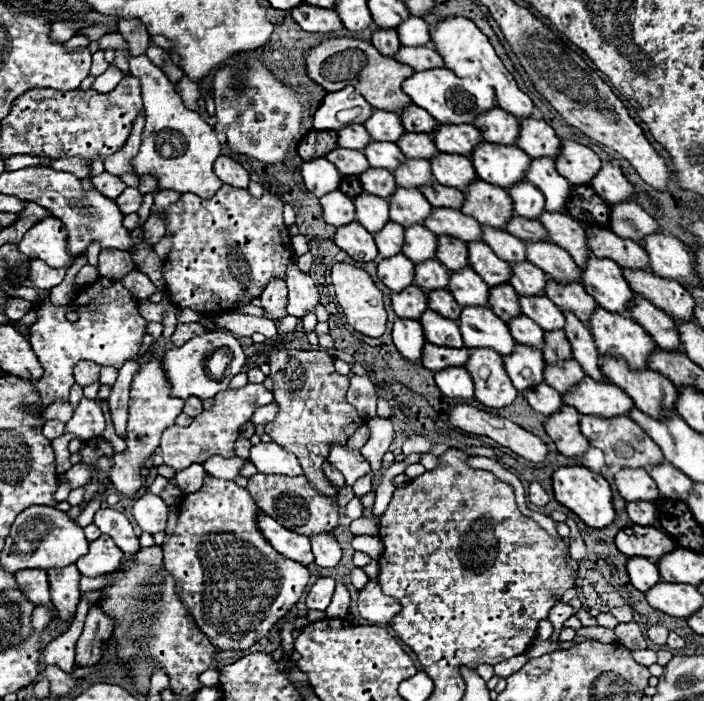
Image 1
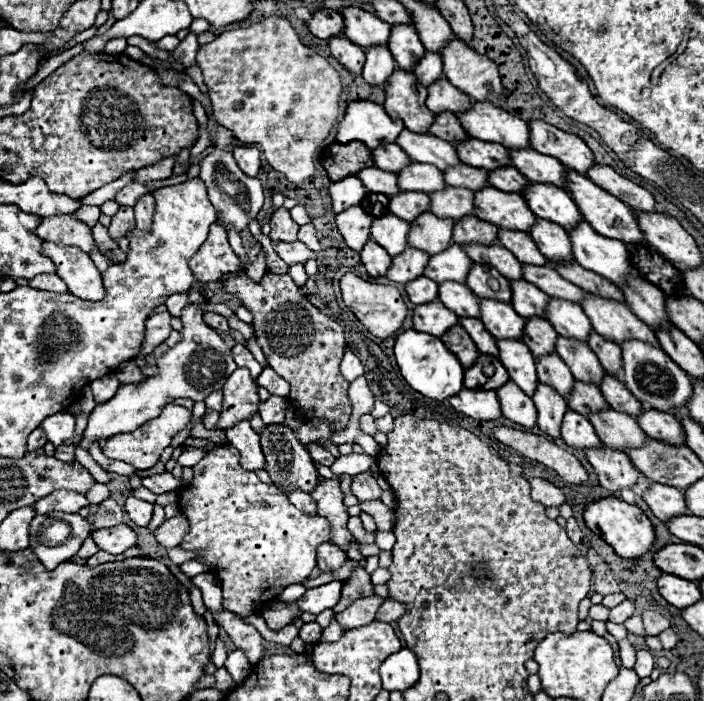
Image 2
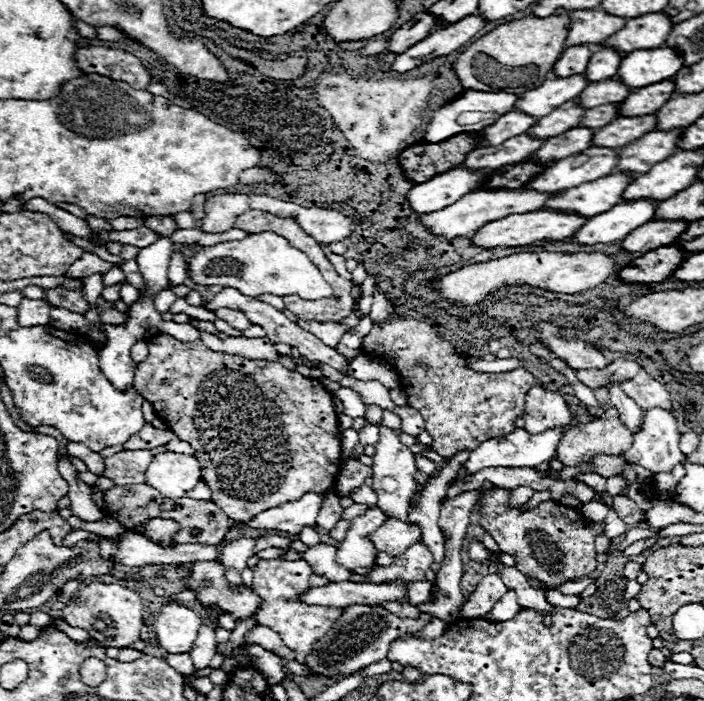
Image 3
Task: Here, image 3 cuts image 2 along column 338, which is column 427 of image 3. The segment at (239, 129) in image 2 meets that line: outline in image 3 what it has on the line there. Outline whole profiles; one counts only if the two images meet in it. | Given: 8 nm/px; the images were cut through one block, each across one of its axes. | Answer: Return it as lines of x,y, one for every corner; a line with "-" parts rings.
342,70
324,74
318,80
318,104
326,108
356,154
374,162
396,158
408,144
406,138
428,118
426,100
432,90
432,76
420,80
370,80
368,76
350,78

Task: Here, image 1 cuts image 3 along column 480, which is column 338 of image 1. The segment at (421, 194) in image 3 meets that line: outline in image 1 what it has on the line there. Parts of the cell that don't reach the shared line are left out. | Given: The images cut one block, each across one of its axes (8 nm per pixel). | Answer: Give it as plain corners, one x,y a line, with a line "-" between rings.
326,158
308,160
300,166
300,170
302,170
302,178
304,178
306,188
312,194
316,194
318,198
336,190
340,184
340,172

